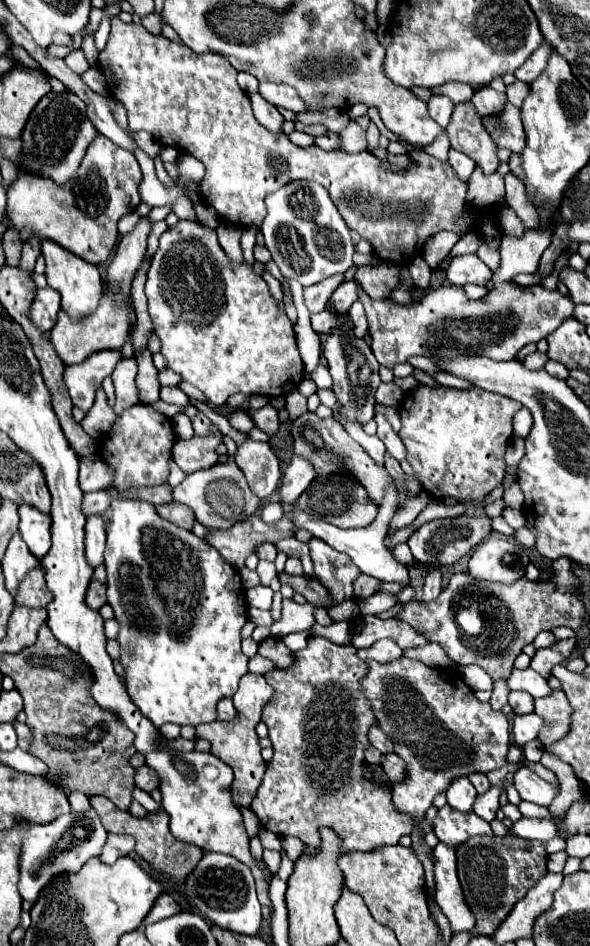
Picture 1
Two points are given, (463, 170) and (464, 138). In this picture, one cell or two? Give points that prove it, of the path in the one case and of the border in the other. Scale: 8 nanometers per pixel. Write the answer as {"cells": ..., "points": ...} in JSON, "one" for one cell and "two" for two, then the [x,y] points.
{"cells":"two","points":[[450,148],[462,151],[465,155],[468,155],[475,161],[478,168]]}

